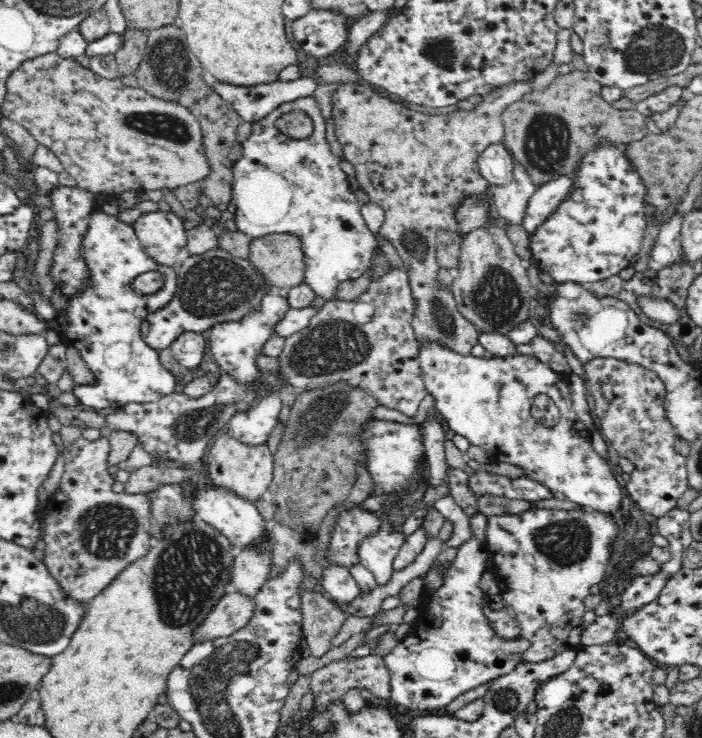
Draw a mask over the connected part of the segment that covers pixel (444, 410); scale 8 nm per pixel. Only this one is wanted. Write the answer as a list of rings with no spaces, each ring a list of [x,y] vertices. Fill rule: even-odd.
[[[420,342],[418,360],[427,393],[434,397],[434,407],[446,420],[449,429],[467,438],[470,444],[486,451],[490,462],[507,461],[524,468],[525,476],[550,490],[558,500],[574,502],[580,508],[596,510],[621,519],[622,490],[609,467],[608,460],[602,458],[590,444],[590,430],[578,418],[570,401],[568,373],[560,374],[543,364],[535,356],[508,354],[491,358],[458,354],[437,342]],[[545,394],[559,408],[560,420],[553,426],[540,425],[533,417],[531,406],[536,395]]]

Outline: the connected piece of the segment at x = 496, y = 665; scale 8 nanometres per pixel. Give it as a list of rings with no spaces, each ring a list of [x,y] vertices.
[[[478,513],[470,518],[470,523],[476,528],[472,538],[457,548],[456,559],[442,572],[441,586],[432,592],[424,592],[424,602],[421,610],[418,610],[416,626],[407,638],[399,641],[390,654],[384,656],[390,675],[390,698],[410,711],[432,712],[432,710],[444,708],[463,692],[474,690],[486,682],[508,674],[521,662],[522,653],[526,652],[531,645],[524,639],[502,639],[490,627],[483,613],[483,606],[489,606],[491,599],[479,587],[481,574],[487,570],[487,563],[490,560],[486,544],[487,517]]]

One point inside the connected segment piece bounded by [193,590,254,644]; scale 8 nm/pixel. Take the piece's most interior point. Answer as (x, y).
(233, 611)

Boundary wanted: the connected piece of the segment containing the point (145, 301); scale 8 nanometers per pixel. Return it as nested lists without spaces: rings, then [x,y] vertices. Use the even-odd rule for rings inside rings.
[[[99,208],[90,217],[88,228],[82,239],[81,255],[92,284],[67,300],[63,323],[62,312],[59,314],[60,318],[54,318],[60,344],[65,345],[66,348],[73,346],[78,350],[87,367],[96,377],[93,384],[80,384],[73,387],[73,394],[78,398],[80,407],[85,405],[98,411],[110,411],[112,407],[130,404],[130,402],[154,402],[179,390],[176,386],[176,377],[159,361],[159,351],[150,348],[142,340],[140,332],[142,321],[146,316],[164,308],[174,298],[174,294],[178,291],[176,270],[173,267],[158,264],[158,261],[154,261],[146,254],[132,224],[123,223],[114,215],[108,215]],[[150,271],[160,271],[166,277],[164,286],[158,292],[142,295],[130,290],[131,275]]]

